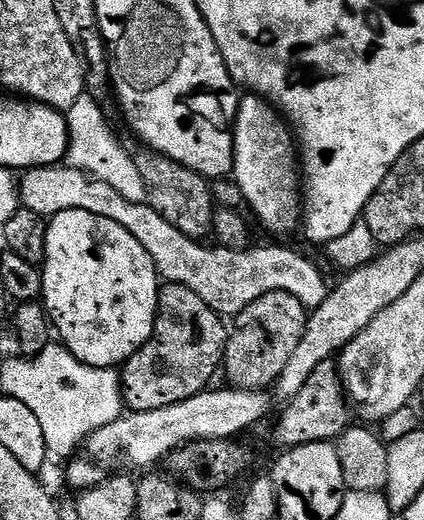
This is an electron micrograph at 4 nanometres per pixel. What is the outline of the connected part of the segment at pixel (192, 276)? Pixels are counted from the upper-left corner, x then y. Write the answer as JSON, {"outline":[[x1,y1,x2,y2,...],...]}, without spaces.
{"outline":[[68,165,28,169,20,176,19,186,22,208,41,214,45,219,61,211,75,209,87,210,121,223,145,247,162,280,168,284,189,287,201,296,210,309,224,318,234,318,246,305,273,291,297,295,297,299,301,299,301,303,311,311,327,298,329,284,323,278,322,271,309,258,291,249,278,249,275,245,268,249,225,249,214,244,205,246,204,242,184,235,151,205,125,199,109,183,97,180,80,169]]}

